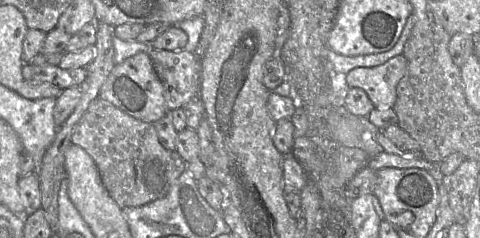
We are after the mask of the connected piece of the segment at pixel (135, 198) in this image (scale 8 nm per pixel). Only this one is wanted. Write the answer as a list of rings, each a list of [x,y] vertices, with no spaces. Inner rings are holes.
[[[97,97],[73,129],[73,145],[83,148],[95,162],[101,181],[111,198],[123,209],[139,207],[165,196],[169,186],[177,182],[187,170],[187,162],[175,151],[166,150],[159,142],[157,132],[151,123],[135,119],[111,103]],[[147,163],[160,163],[166,185],[163,191],[151,191],[144,181],[144,167]]]

